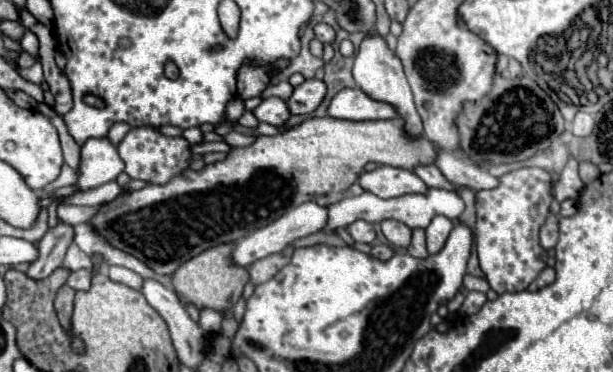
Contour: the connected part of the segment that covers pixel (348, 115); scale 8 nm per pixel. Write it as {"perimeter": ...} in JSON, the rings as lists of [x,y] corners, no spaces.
{"perimeter":[[[347,88],[341,90],[333,96],[327,114],[331,118],[339,118],[339,120],[389,120],[395,118],[397,112],[391,104],[385,102],[377,102],[373,98],[369,98],[363,90],[359,88]]]}

